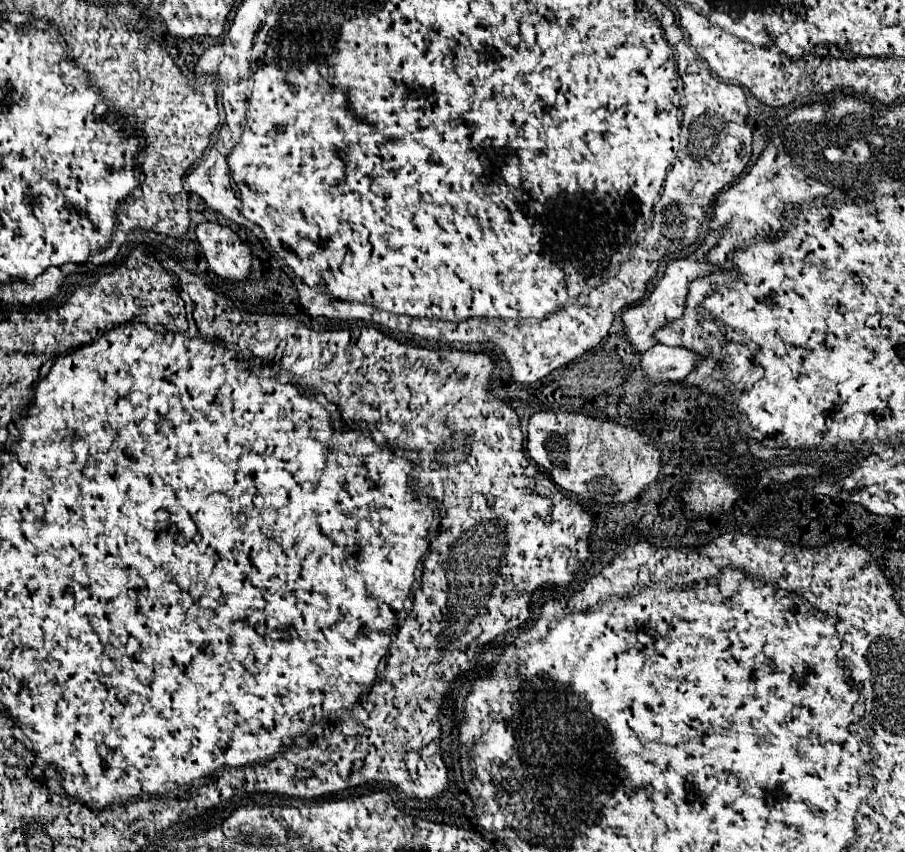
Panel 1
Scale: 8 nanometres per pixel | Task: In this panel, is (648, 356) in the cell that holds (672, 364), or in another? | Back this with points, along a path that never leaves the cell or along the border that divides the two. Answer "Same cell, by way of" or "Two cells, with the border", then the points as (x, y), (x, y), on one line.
Same cell, by way of (660, 361)

